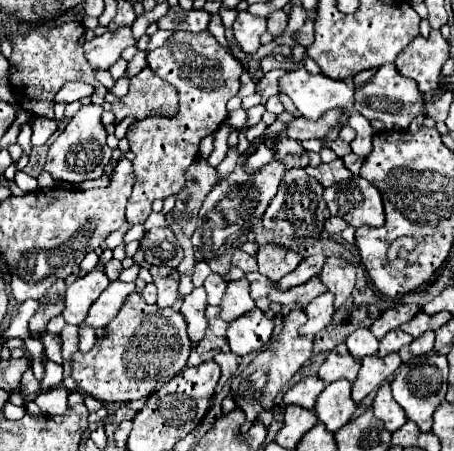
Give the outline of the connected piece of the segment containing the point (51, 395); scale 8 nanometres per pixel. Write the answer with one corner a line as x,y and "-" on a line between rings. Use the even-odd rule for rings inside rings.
57,387
41,391
35,397
35,403
43,415
63,415
67,411
67,401
57,401

